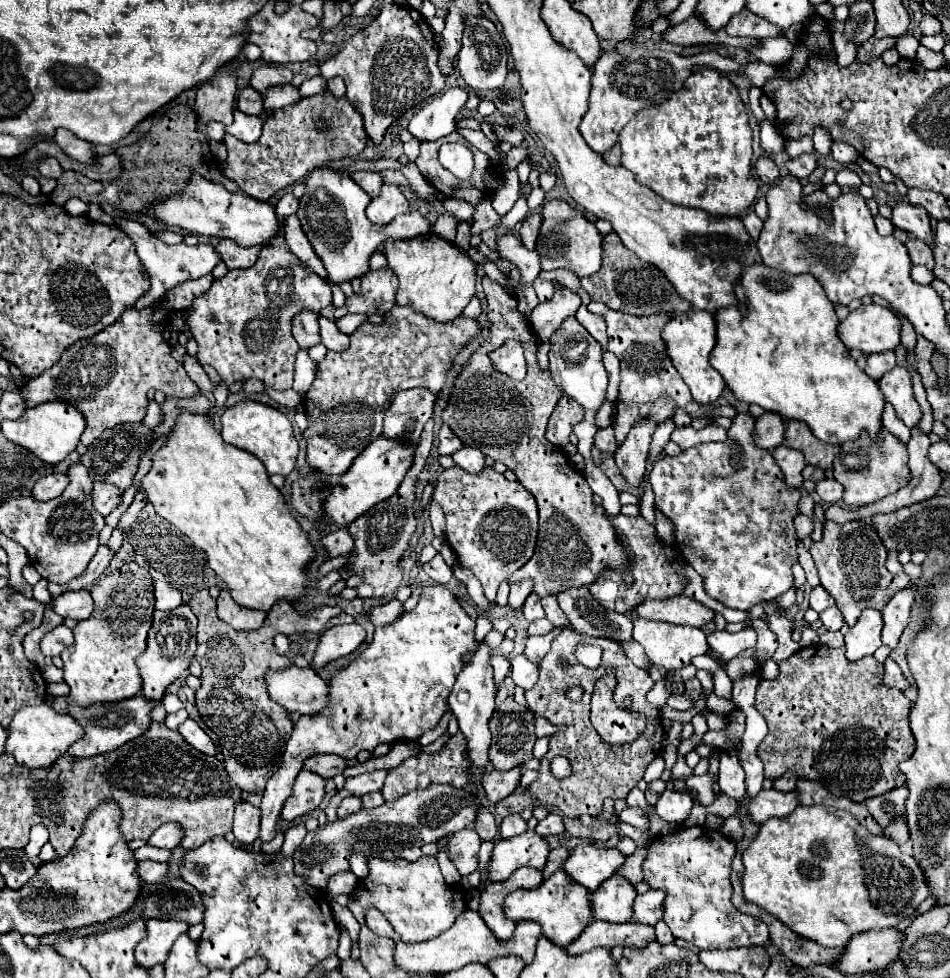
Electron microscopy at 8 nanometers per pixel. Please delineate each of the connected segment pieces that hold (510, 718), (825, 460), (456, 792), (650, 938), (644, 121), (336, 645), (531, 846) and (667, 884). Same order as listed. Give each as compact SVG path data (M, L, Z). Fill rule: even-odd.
M508 696L492 714L488 728L492 732L492 744L490 744L490 764L500 770L512 770L514 766L522 766L524 762L528 762L532 758L532 748L536 742L536 734L534 734L534 714L520 706L512 696Z
M786 420L786 442L788 448L800 450L806 458L806 464L818 466L822 470L830 470L832 468L832 460L836 458L836 454L840 452L838 446L820 442L806 424L798 422L798 420Z
M430 784L424 790L406 792L398 800L384 802L378 808L360 810L346 818L336 818L334 822L308 832L304 842L294 852L294 872L306 876L308 884L314 888L326 888L328 880L338 872L350 872L352 852L362 852L370 858L370 852L386 854L400 852L410 846L422 848L424 844L436 842L448 834L464 828L474 828L476 804L466 788L454 788L450 784Z
M594 920L590 922L584 932L566 948L570 956L578 956L584 952L590 952L596 946L632 946L632 948L642 948L646 944L654 942L654 926L644 926L638 922L628 922L628 924L610 924L610 922L600 922Z
M698 68L686 84L674 92L666 102L644 108L620 132L622 166L630 170L640 184L654 190L668 202L698 208L714 216L736 218L750 210L756 200L758 184L752 176L752 128L748 122L748 108L742 102L736 86L718 70Z
M356 622L328 628L320 638L320 644L312 662L316 668L322 668L326 662L350 654L362 642L364 642L364 628Z
M532 830L512 838L500 838L498 842L494 842L492 858L488 864L488 880L502 882L520 866L542 870L548 852L548 842Z
M708 826L684 828L666 836L656 836L648 844L648 856L642 862L644 882L648 882L650 888L666 892L662 920L676 938L702 950L768 944L768 926L760 918L740 914L730 902L730 864L734 854L736 844L720 830Z

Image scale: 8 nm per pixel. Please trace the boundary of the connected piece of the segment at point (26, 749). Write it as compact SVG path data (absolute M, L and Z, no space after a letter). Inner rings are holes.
M48 704L40 706L26 706L20 708L8 728L8 740L6 740L6 752L16 758L18 764L24 764L28 768L40 768L50 766L56 762L58 756L62 756L70 744L74 744L82 736L82 726L76 724L68 714L58 714Z

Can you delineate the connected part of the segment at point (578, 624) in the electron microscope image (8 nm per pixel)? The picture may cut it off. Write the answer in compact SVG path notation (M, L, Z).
M568 588L558 594L558 602L578 634L610 638L618 644L632 642L632 616L608 612L592 598L588 588Z

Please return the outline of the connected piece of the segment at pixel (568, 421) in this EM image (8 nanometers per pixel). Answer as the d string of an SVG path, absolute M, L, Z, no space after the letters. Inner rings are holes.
M564 394L548 420L546 440L558 448L564 448L568 444L568 436L572 434L572 426L580 420L584 420L584 408Z

